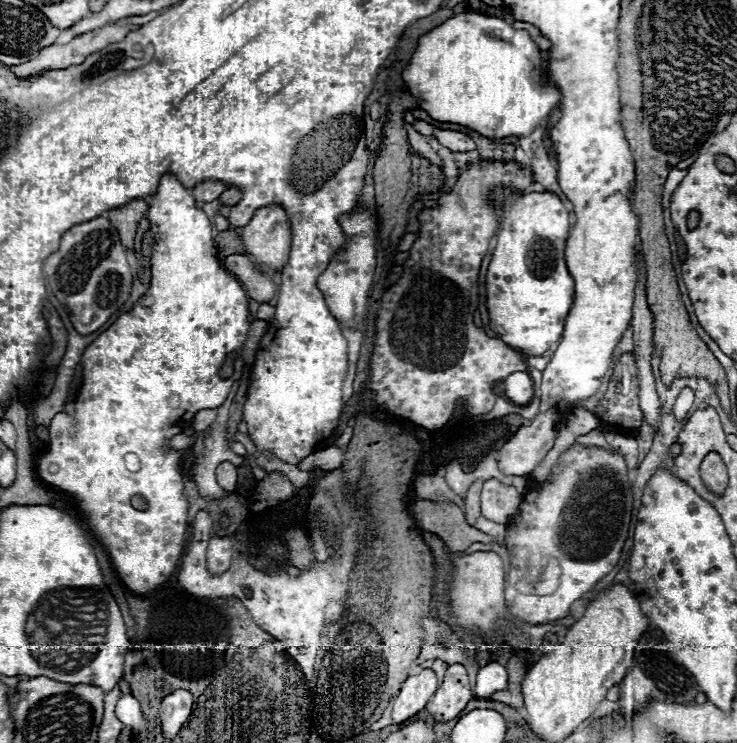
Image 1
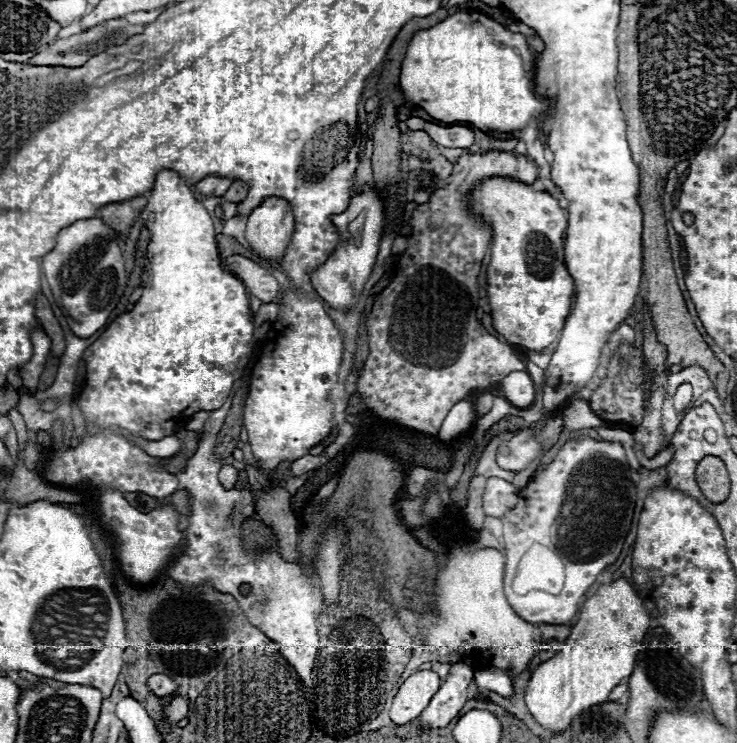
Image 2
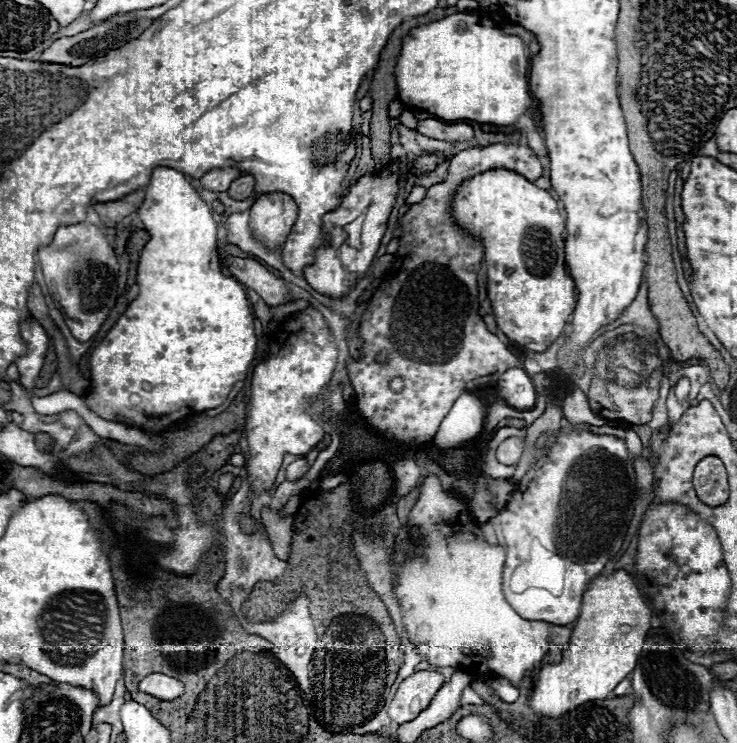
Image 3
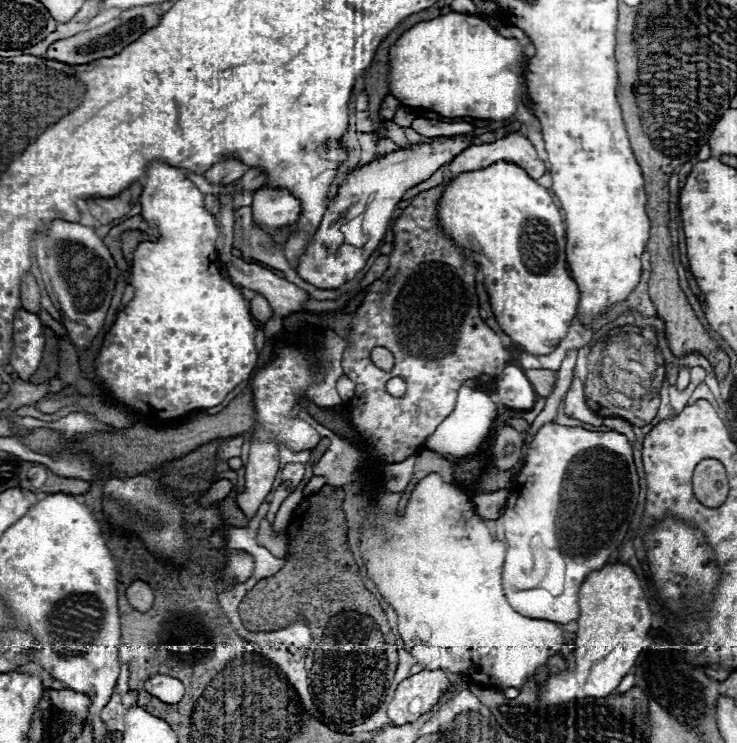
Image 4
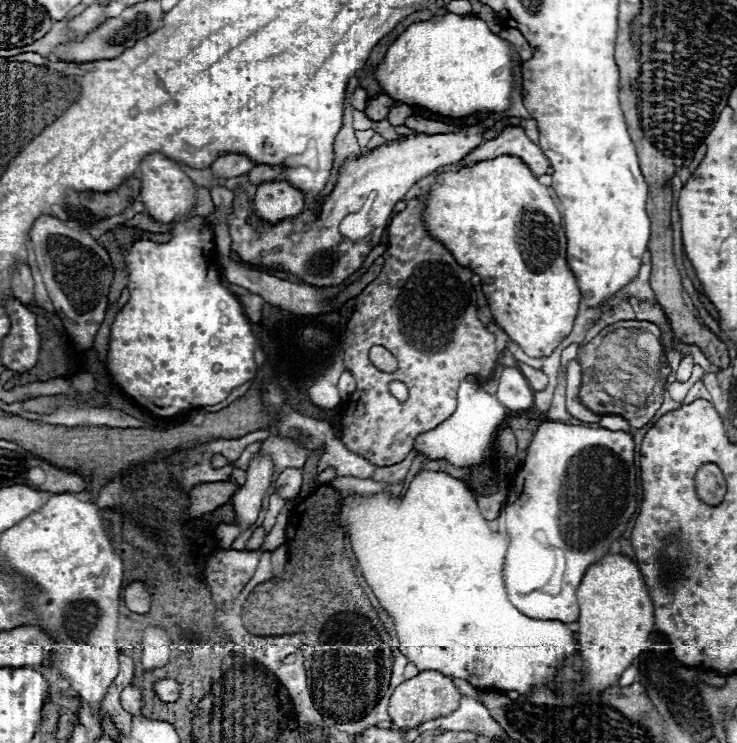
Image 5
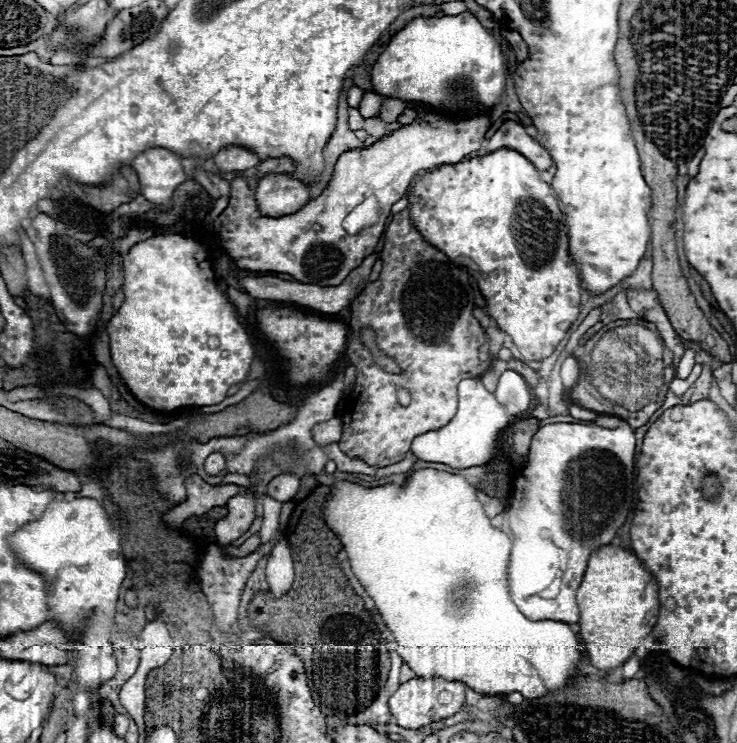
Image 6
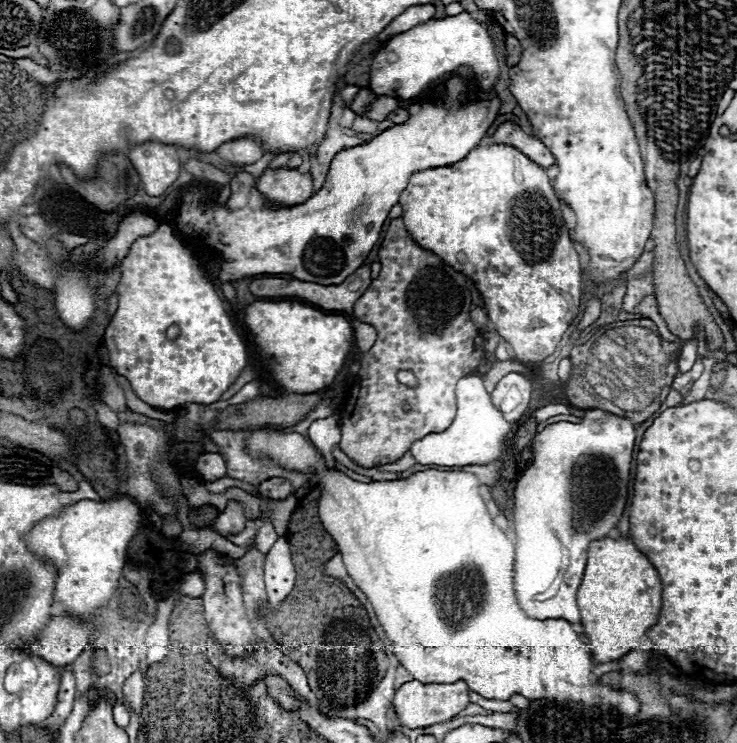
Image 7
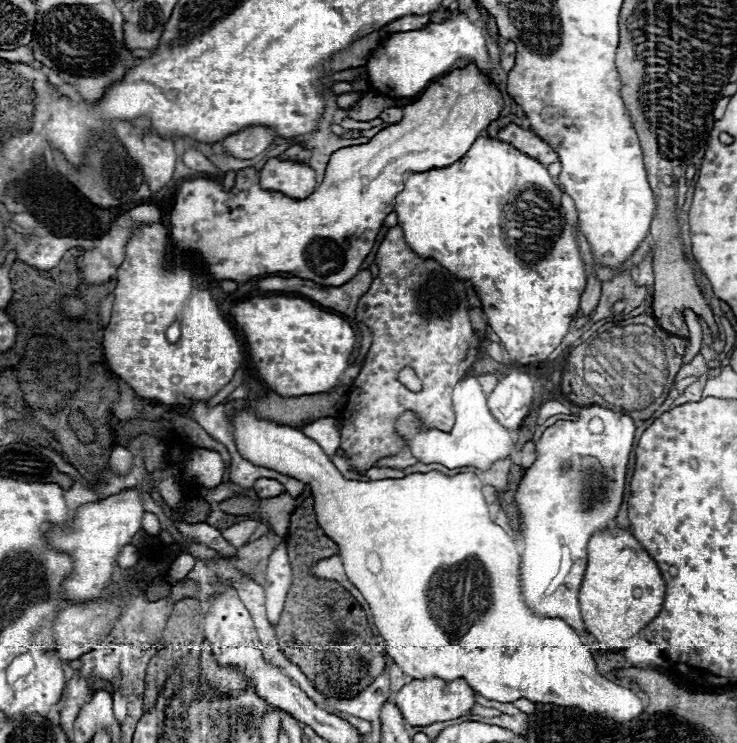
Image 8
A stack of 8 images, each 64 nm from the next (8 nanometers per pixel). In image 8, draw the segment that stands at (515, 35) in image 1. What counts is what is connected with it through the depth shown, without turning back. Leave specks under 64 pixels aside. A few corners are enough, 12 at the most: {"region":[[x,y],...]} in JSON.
{"region":[[466,14],[396,32],[372,52],[374,90],[416,96],[456,60],[490,74]]}

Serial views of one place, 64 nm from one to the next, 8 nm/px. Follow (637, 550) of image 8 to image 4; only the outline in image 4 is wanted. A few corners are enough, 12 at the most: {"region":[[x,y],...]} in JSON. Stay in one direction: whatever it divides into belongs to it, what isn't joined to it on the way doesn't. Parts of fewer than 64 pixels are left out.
{"region":[[614,562],[578,592],[574,672],[542,700],[608,696],[644,650],[652,610]]}

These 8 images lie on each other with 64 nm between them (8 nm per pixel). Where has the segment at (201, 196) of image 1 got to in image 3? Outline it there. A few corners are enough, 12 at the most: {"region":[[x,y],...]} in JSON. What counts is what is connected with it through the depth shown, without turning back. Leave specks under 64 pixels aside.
{"region":[[216,168],[200,182],[204,188],[224,192],[242,176],[238,168]]}

